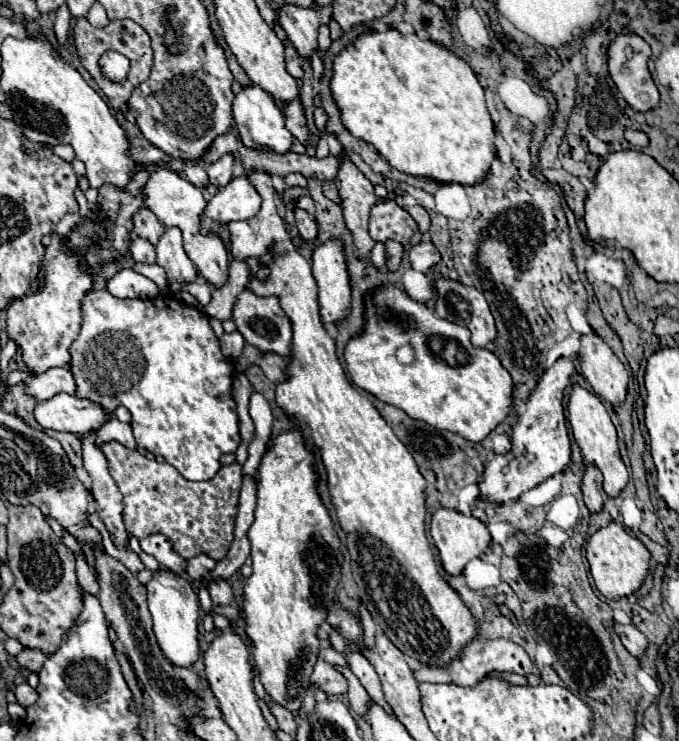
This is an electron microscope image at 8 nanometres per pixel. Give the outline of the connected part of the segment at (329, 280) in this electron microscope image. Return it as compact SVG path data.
M326 241L312 253L312 273L318 281L322 321L338 321L350 309L350 285L340 241Z

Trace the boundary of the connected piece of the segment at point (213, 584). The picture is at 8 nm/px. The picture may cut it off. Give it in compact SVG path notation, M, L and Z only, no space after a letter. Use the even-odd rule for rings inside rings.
M208 579L206 587L214 605L228 605L234 599L232 589L224 579Z

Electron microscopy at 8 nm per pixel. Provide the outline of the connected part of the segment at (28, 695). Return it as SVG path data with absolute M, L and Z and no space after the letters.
M20 683L16 689L14 689L14 695L18 699L18 705L22 707L30 707L36 703L38 699L38 691L34 687L30 687L28 683Z

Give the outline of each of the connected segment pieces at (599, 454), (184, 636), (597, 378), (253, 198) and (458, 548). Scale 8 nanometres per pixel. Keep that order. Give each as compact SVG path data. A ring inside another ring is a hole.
M574 383L572 391L570 391L568 421L570 421L570 427L572 427L574 439L576 439L578 447L582 449L584 461L596 465L602 471L606 495L616 497L624 489L624 485L628 483L628 471L626 471L626 465L620 459L620 451L618 451L618 445L616 445L616 429L610 421L610 415L604 409L604 405L600 403L600 399L594 393L580 387L578 383Z
M158 569L146 583L146 595L148 595L148 609L154 621L154 635L158 639L160 649L174 665L190 667L200 657L198 647L200 607L198 607L198 595L194 593L192 585L168 569Z
M598 333L580 337L576 369L586 377L596 395L604 397L612 405L624 401L628 389L628 373Z
M248 175L234 177L226 187L222 187L206 205L202 217L204 235L210 235L216 225L250 219L260 209L260 195L250 185Z
M438 509L434 515L432 515L432 523L430 523L430 535L434 539L434 547L438 549L438 555L440 555L440 561L442 561L442 567L448 575L460 575L462 569L466 567L468 561L480 557L486 547L490 545L490 533L486 529L486 525L474 517L466 517L458 511L452 511L452 509Z

